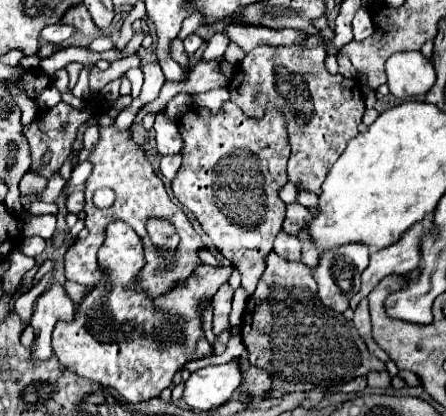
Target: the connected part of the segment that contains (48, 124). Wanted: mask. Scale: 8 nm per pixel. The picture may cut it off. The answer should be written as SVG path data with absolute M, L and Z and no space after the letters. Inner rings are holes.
M58 103L56 107L52 107L52 109L48 109L48 111L40 111L40 113L44 113L44 115L38 115L36 117L36 121L28 127L28 129L24 129L26 133L26 139L28 139L28 143L30 143L30 151L32 151L32 167L42 175L42 177L52 177L52 173L56 173L58 169L60 169L60 165L66 161L66 157L70 155L70 151L72 151L72 143L74 143L74 139L76 139L76 129L84 123L84 121L88 121L92 115L94 115L94 111L90 109L90 107L82 107L80 111L78 109L74 109L74 107L70 107L68 103ZM64 119L80 119L80 123L64 123ZM46 151L50 151L52 153L52 159L50 159L50 163L42 163L42 155L46 153Z

